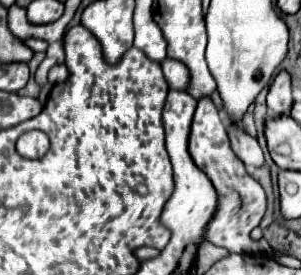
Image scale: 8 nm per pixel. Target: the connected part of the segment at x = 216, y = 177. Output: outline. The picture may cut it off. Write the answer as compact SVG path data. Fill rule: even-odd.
M209 97L199 101L195 109L195 117L189 131L189 155L193 163L209 177L217 191L217 211L209 219L205 227L205 243L223 245L229 253L245 253L245 255L269 255L271 247L265 241L253 241L249 237L251 229L259 225L267 209L267 197L263 187L245 171L245 165L235 157L229 137L225 135L225 125L219 117L219 111L211 103Z

